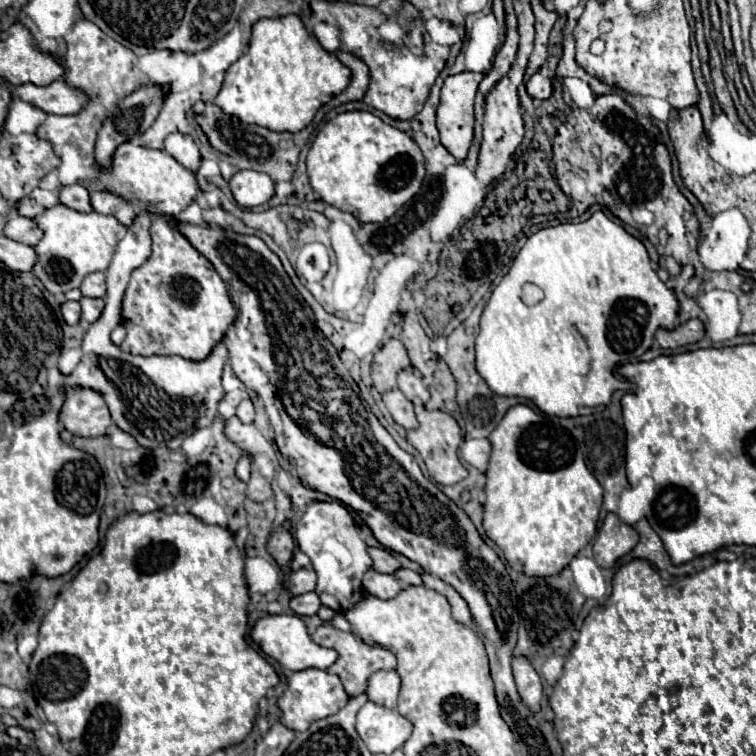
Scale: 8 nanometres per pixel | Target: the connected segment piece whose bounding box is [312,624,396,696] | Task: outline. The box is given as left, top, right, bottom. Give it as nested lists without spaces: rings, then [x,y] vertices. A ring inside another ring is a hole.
[[[330,624],[318,626],[318,630],[312,634],[312,640],[314,640],[316,644],[320,644],[320,646],[334,648],[334,650],[340,654],[338,660],[336,660],[328,670],[340,676],[340,680],[342,680],[342,684],[344,684],[344,688],[346,688],[346,692],[348,692],[350,696],[356,696],[356,694],[364,692],[364,690],[366,690],[366,682],[368,682],[368,678],[370,678],[374,672],[378,672],[378,670],[394,670],[394,668],[396,668],[396,656],[394,656],[390,650],[386,650],[386,648],[382,648],[382,646],[368,646],[368,644],[366,644],[364,640],[360,640],[356,634],[352,634],[352,632],[342,632],[342,630],[338,630],[338,628],[330,626]]]

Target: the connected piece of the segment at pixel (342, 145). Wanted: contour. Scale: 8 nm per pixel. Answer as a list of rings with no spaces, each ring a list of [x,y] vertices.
[[[362,110],[332,118],[312,142],[306,158],[312,188],[326,204],[354,214],[360,222],[384,222],[394,216],[424,180],[424,156],[402,130]]]

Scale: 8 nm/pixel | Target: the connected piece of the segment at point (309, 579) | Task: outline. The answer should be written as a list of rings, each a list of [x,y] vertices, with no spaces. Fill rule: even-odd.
[[[302,568],[298,572],[292,572],[290,584],[288,584],[288,590],[292,592],[292,596],[312,592],[314,588],[316,588],[316,572],[312,568]]]

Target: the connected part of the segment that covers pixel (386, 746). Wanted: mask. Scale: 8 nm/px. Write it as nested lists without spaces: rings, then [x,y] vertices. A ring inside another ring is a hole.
[[[366,702],[358,712],[356,730],[370,752],[392,754],[396,748],[402,748],[412,734],[412,722],[394,708]]]

